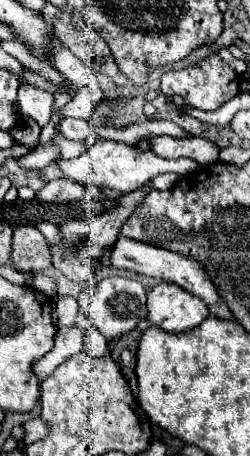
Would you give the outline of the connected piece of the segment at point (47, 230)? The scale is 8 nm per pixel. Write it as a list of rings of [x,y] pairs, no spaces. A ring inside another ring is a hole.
[[[47,221],[33,223],[32,225],[35,226],[51,244],[60,244],[62,238],[58,230],[58,225]]]

